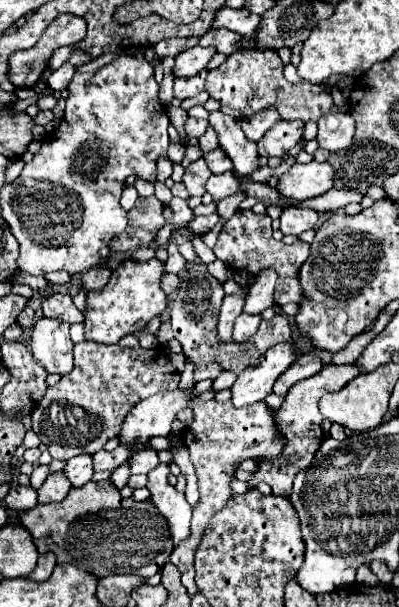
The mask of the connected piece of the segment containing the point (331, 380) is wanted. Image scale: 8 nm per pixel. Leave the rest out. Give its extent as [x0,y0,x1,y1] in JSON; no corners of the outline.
[249,364,361,496]

